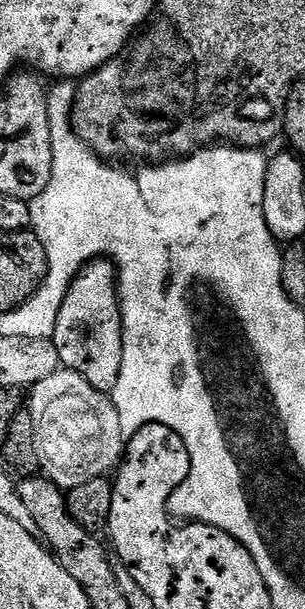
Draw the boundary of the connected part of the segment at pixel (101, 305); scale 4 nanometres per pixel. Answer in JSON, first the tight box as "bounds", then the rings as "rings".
{"bounds":[54,260,122,372],"rings":[[[95,260],[74,277],[74,282],[64,296],[64,304],[60,304],[60,312],[56,320],[54,347],[58,352],[58,361],[67,370],[91,372],[90,370],[113,371],[120,362],[120,342],[122,336],[122,308],[118,305],[118,275],[113,262]]]}

